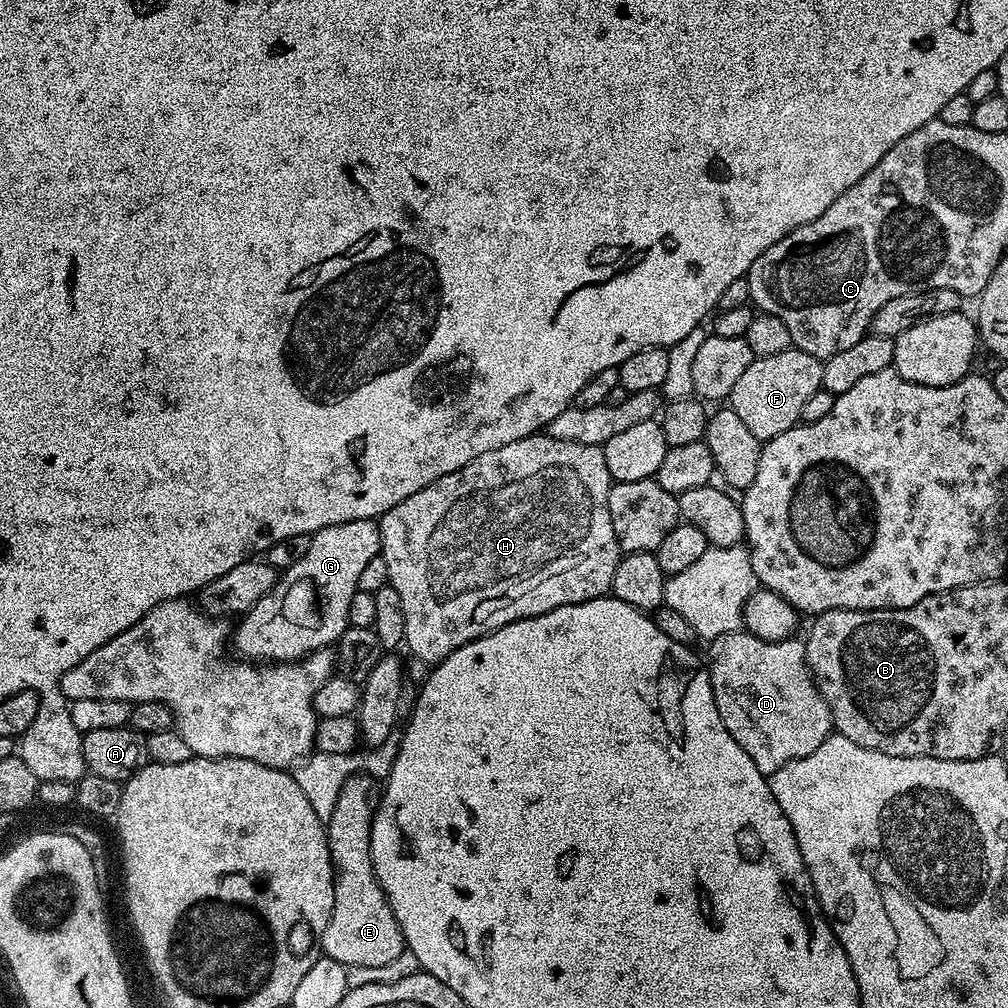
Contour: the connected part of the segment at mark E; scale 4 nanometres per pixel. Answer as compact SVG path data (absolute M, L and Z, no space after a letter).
M352 776L340 785L334 814L326 821L328 849L332 855L334 882L334 910L330 922L320 939L323 955L327 959L354 966L386 966L406 950L404 935L386 902L386 894L374 874L370 838L372 819L380 805L381 785L372 776Z

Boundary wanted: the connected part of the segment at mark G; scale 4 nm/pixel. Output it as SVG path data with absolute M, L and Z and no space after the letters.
M355 520L354 522L338 522L338 526L326 526L322 530L311 533L312 541L310 542L310 550L306 550L304 557L298 562L294 562L294 566L283 569L279 573L274 590L270 590L270 594L266 594L262 599L254 605L249 612L244 613L239 617L238 623L240 624L230 636L230 644L234 649L236 647L235 655L243 658L249 662L275 662L277 664L291 664L293 660L302 660L304 657L310 655L311 652L317 652L320 648L328 648L335 645L340 639L340 635L343 634L347 628L348 623L348 611L350 610L350 598L354 598L354 594L358 591L359 579L361 577L362 570L365 569L366 564L370 562L372 558L380 555L380 526L376 520Z

